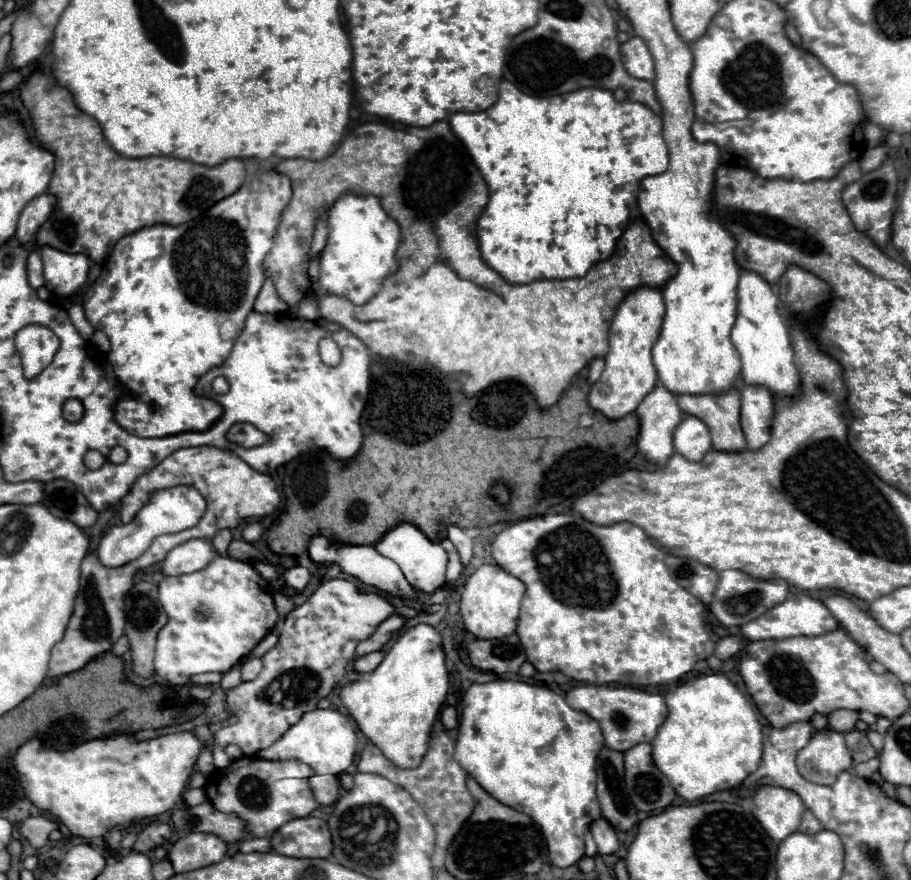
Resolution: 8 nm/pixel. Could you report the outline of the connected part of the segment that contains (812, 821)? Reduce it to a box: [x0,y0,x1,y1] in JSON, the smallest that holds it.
[800,810,822,834]

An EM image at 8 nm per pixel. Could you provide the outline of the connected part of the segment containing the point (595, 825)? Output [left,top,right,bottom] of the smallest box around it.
[590,818,620,856]

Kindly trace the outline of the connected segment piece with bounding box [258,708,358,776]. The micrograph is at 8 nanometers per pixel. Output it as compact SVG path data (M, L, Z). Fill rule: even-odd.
M334 708L326 710L310 710L306 712L298 724L294 724L280 740L276 740L270 748L258 752L258 756L266 760L302 760L306 762L314 774L342 774L354 762L356 752L356 730L348 716Z

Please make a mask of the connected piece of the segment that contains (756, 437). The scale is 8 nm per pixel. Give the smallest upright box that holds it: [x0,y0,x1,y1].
[740,386,774,450]

